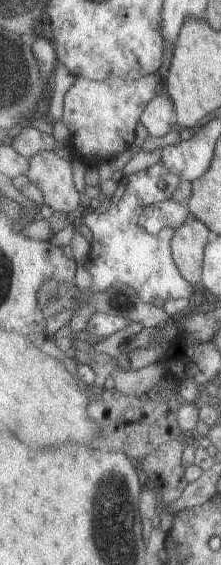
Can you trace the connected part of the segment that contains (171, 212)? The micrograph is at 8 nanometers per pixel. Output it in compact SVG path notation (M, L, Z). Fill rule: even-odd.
M174 198L166 201L156 202L154 205L149 205L146 212L142 216L142 224L154 234L159 234L165 227L181 228L191 217L191 209L187 212L187 208Z

